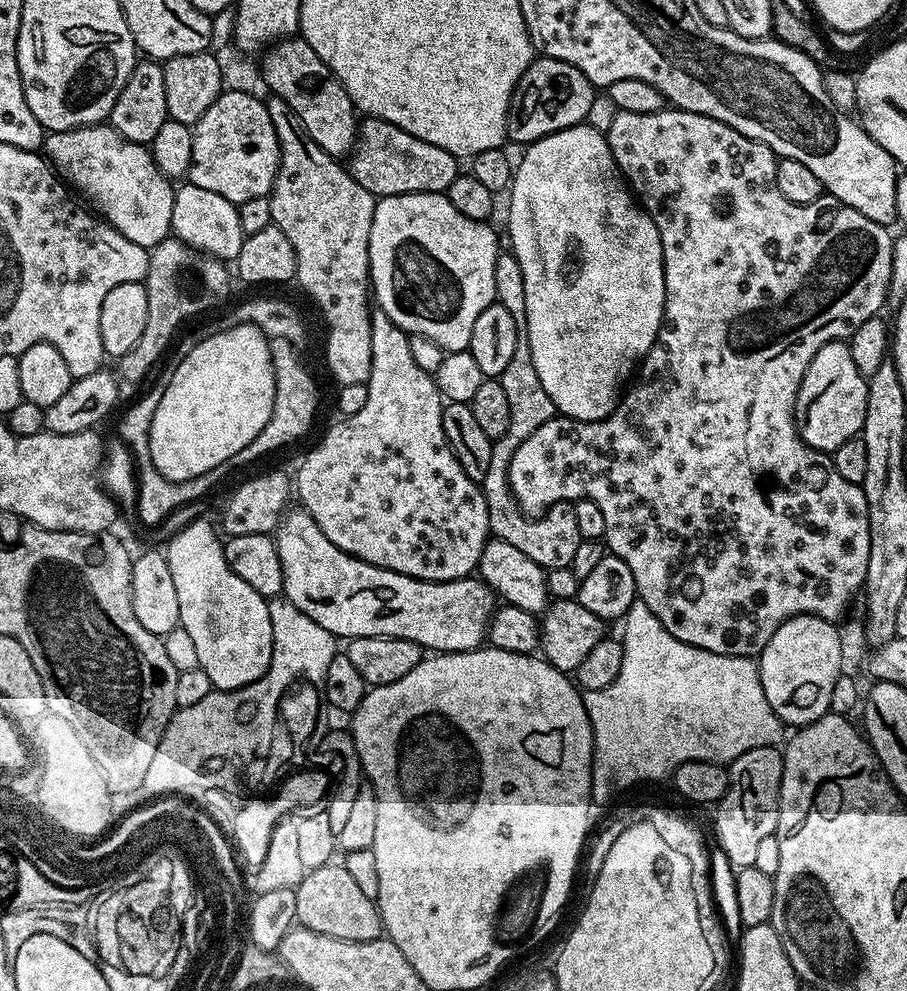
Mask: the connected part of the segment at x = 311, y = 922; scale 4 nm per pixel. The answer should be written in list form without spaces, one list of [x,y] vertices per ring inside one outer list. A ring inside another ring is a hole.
[[[333,862],[305,871],[295,890],[298,902],[296,919],[303,927],[350,942],[381,939],[382,921],[378,905],[375,900],[362,894],[362,889],[354,883],[354,877],[350,870],[344,868],[343,863]]]

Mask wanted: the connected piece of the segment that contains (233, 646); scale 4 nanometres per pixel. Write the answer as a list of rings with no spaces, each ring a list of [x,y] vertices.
[[[198,519],[192,524],[186,526],[166,544],[166,555],[168,565],[170,566],[170,575],[174,578],[174,590],[178,593],[178,614],[180,615],[179,627],[186,630],[186,634],[190,634],[190,638],[194,642],[194,651],[198,653],[199,668],[204,671],[206,678],[210,678],[213,689],[221,692],[232,692],[235,688],[245,688],[254,682],[258,682],[266,674],[266,670],[270,666],[270,658],[272,657],[272,623],[270,622],[270,610],[268,609],[269,597],[258,594],[258,590],[254,590],[254,586],[250,586],[243,578],[238,578],[238,574],[234,574],[234,570],[230,570],[230,562],[226,562],[226,554],[221,537],[216,537],[216,532],[207,524],[207,519]]]

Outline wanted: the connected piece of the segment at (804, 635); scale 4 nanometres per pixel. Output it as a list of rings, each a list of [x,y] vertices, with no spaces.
[[[792,616],[776,627],[770,642],[766,642],[760,652],[758,667],[762,690],[781,725],[802,728],[830,711],[830,694],[834,682],[842,675],[840,663],[844,660],[844,648],[836,627],[833,621],[820,616]]]

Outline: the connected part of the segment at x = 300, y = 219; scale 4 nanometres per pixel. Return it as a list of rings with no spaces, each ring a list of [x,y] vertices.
[[[269,95],[266,100],[270,122],[274,122],[274,134],[278,134],[280,147],[280,165],[274,178],[274,186],[268,196],[272,223],[290,238],[294,246],[296,259],[295,283],[304,287],[304,292],[320,307],[324,315],[324,324],[328,327],[328,341],[324,344],[324,356],[328,359],[328,368],[337,380],[337,385],[365,383],[372,372],[372,343],[370,326],[372,317],[370,304],[370,277],[368,275],[368,243],[370,226],[374,218],[377,197],[358,186],[347,167],[344,168],[337,157],[326,154],[302,126],[302,118],[282,102],[282,98]]]

